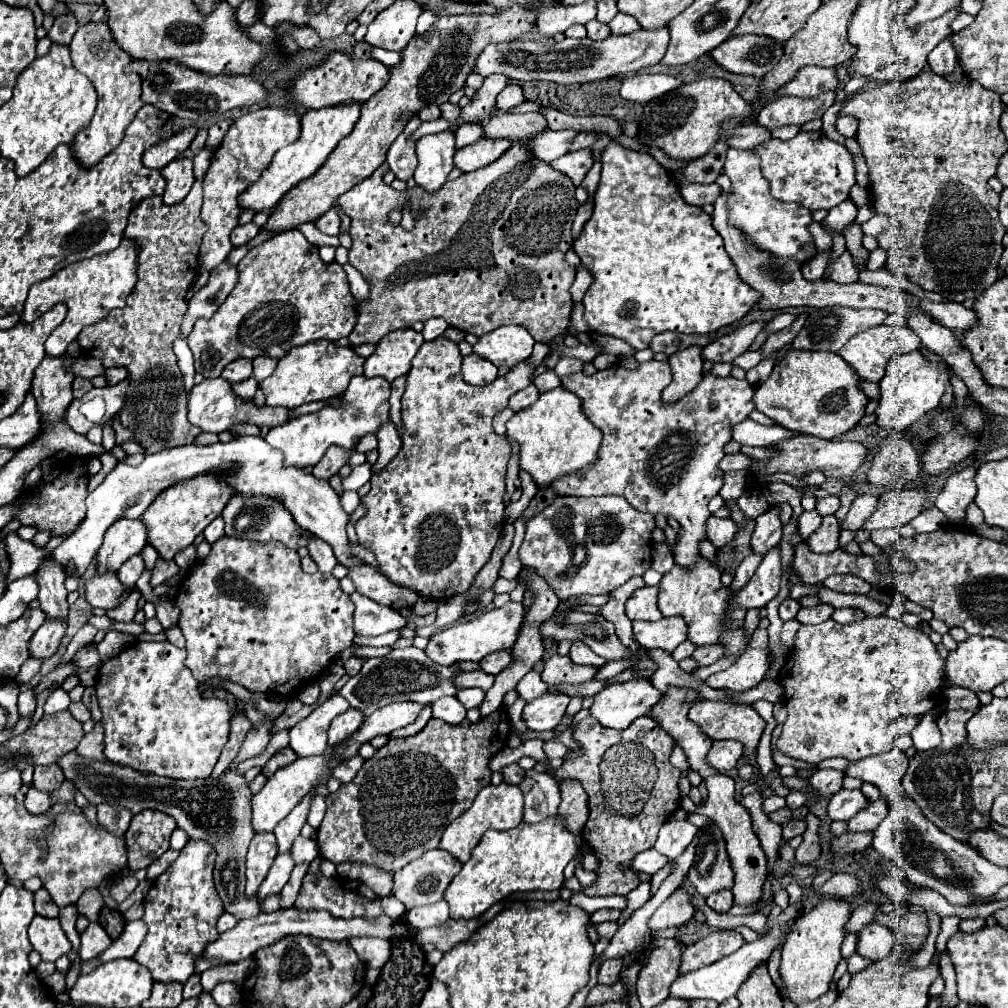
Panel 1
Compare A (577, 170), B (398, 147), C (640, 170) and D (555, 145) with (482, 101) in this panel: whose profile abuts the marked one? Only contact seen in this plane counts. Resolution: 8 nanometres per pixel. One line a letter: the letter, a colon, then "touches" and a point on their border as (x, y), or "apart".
A: apart
B: apart
C: apart
D: apart

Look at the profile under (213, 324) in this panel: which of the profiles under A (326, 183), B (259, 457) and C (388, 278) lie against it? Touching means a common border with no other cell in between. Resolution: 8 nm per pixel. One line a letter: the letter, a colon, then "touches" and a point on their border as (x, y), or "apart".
A: touches (286, 230)
B: apart
C: touches (356, 319)

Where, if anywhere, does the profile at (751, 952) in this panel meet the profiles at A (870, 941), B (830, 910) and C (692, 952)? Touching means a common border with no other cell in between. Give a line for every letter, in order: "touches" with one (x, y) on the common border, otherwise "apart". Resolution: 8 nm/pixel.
A: apart
B: touches (787, 933)
C: touches (714, 961)

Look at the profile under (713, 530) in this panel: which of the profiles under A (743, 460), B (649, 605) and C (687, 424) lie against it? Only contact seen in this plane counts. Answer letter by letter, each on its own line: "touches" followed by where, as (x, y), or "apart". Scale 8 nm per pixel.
A: apart
B: apart
C: touches (705, 525)

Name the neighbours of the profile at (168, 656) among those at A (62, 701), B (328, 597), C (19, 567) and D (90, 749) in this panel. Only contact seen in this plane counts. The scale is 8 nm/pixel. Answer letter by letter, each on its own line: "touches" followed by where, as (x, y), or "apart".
A: apart
B: touches (188, 667)
C: apart
D: touches (103, 741)

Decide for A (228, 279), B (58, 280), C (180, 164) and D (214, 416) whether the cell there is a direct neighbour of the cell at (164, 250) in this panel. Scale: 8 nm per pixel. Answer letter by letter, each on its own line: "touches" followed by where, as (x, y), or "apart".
A: touches (182, 318)
B: touches (128, 296)
C: touches (181, 199)
D: touches (187, 415)

